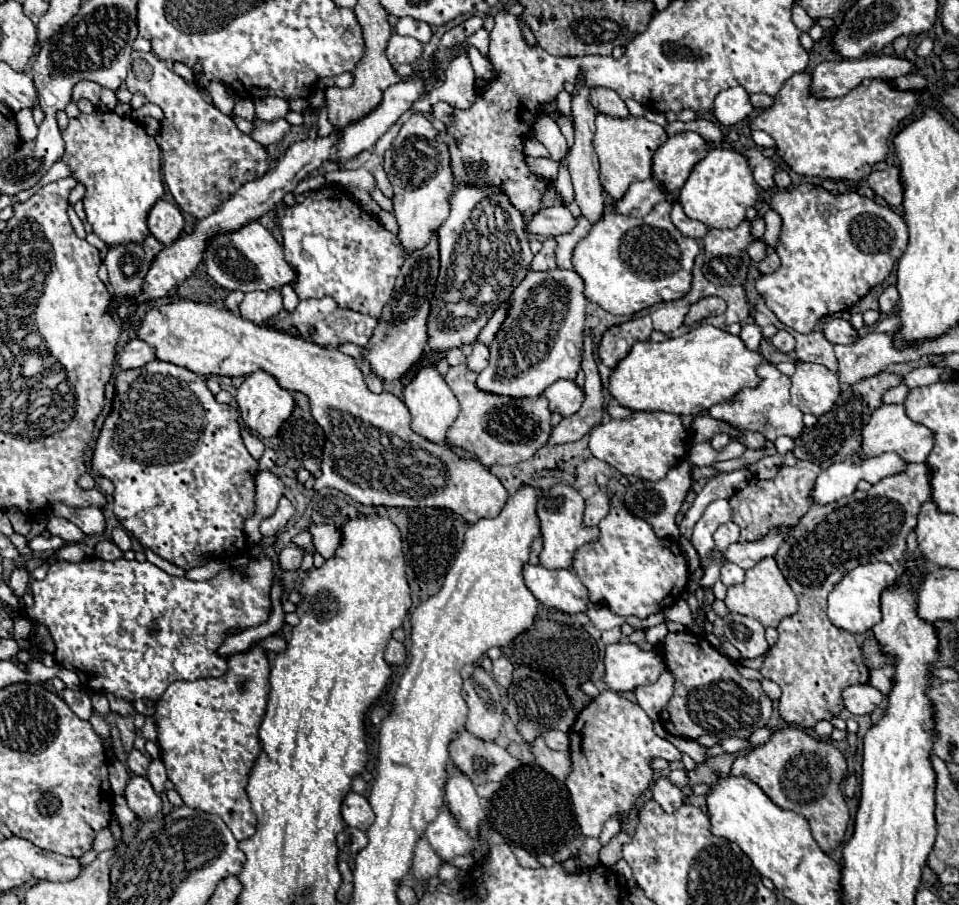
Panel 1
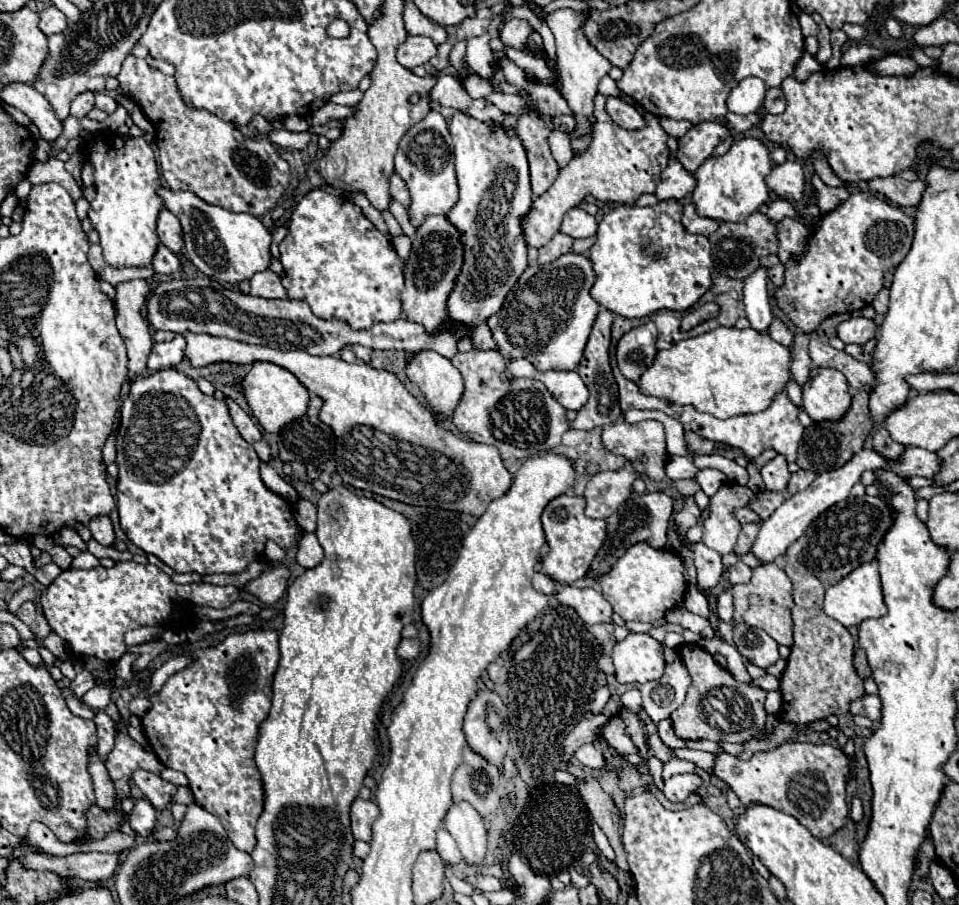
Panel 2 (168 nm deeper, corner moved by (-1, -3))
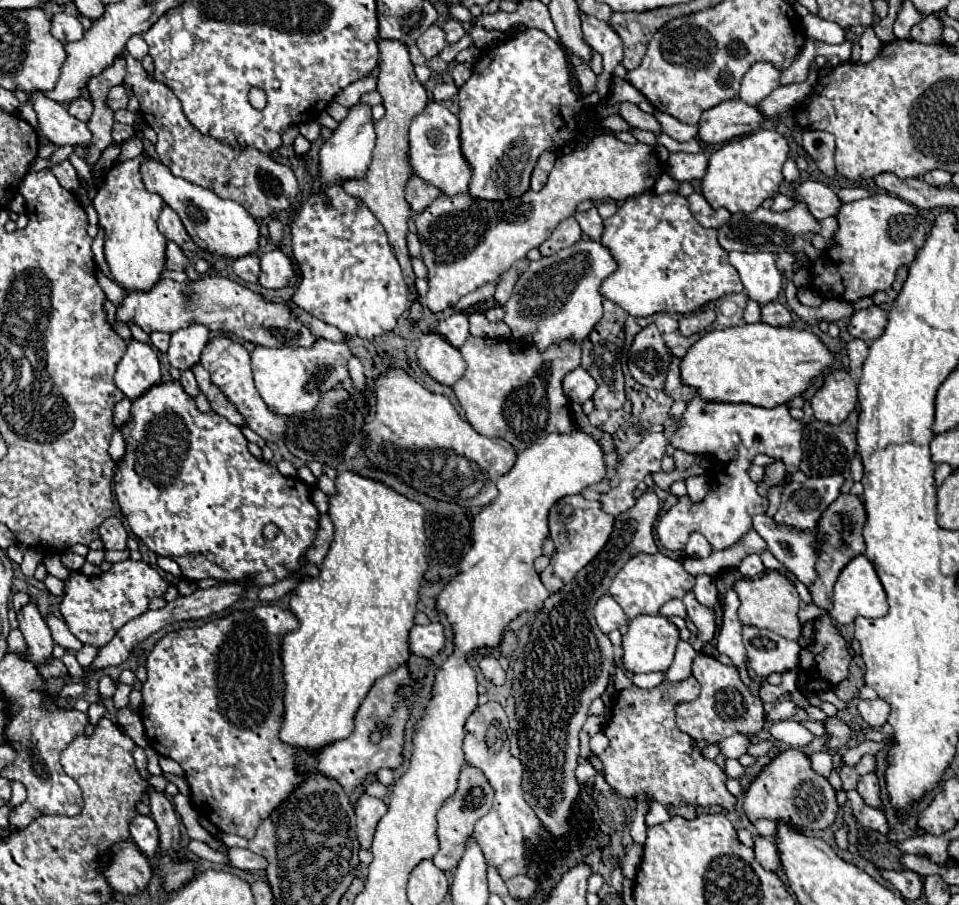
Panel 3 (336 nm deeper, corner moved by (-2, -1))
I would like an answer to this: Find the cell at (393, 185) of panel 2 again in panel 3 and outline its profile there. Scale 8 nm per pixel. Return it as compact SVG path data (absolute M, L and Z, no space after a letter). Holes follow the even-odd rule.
M412 176L408 186L406 186L406 198L408 198L408 204L412 206L412 210L418 214L420 210L428 208L432 200L436 200L440 196L440 190L432 184L428 184L426 180L418 178L418 176Z

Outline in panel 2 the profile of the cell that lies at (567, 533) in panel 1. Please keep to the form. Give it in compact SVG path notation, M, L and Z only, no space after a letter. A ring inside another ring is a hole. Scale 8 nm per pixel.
M561 494L553 498L543 510L541 522L543 522L543 530L547 536L547 544L549 544L549 554L541 562L541 572L551 576L553 580L573 584L575 580L583 578L595 554L603 546L605 522L587 518L583 510L585 510L585 498L575 496L575 494Z

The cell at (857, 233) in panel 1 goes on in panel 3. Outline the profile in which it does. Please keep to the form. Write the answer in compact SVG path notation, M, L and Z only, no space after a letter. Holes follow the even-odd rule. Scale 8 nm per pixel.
M886 192L844 204L838 214L838 224L840 224L840 228L836 232L834 244L830 248L826 248L824 254L812 264L810 274L812 274L812 286L816 292L820 292L826 298L834 296L834 298L846 300L850 304L856 302L858 298L872 296L880 290L888 290L896 278L898 268L902 264L910 264L916 258L916 254L922 248L926 234L928 234L926 220L920 216L918 208L896 196L890 196Z

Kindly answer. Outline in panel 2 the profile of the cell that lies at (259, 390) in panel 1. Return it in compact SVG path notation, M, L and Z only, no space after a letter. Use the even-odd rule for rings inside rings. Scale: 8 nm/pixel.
M255 362L249 374L243 378L243 396L251 408L251 414L265 432L279 432L285 424L303 416L309 402L309 392L303 388L303 384L299 384L299 380L295 380L291 372L267 362Z

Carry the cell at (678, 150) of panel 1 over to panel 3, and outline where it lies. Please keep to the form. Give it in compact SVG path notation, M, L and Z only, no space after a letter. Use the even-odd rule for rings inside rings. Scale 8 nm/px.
M740 98L720 102L714 108L708 108L700 118L698 138L708 144L722 144L732 138L744 136L760 128L764 114L760 108L746 104Z

